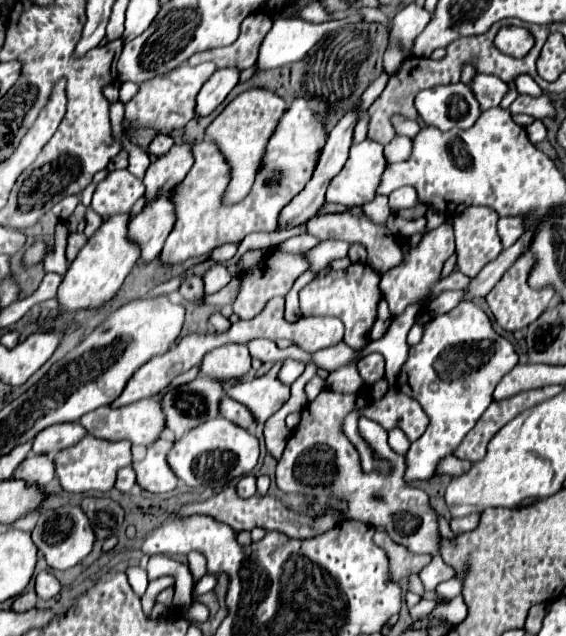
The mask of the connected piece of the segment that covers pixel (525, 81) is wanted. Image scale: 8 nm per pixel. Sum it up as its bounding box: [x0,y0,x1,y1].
[514,75,542,95]

